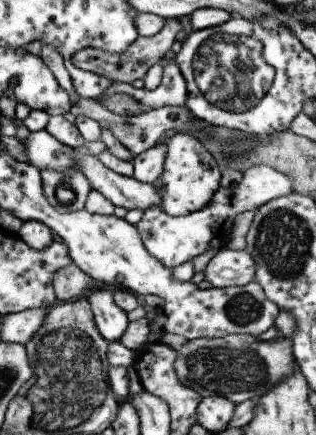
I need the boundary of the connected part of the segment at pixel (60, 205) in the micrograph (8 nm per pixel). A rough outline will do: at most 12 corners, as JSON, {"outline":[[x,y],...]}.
{"outline":[[42,170],[45,198],[57,212],[84,208],[92,186],[81,171]]}

